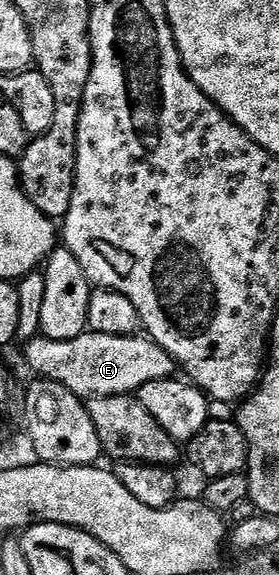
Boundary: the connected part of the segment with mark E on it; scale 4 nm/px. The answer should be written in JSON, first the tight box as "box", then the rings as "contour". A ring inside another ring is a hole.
{"box":[26,331,177,401],"contour":[[[87,331],[69,341],[36,337],[26,347],[27,363],[36,371],[34,374],[38,378],[57,381],[84,401],[110,395],[131,395],[139,392],[141,385],[170,379],[177,371],[171,355],[142,334],[109,337],[109,333]]]}

